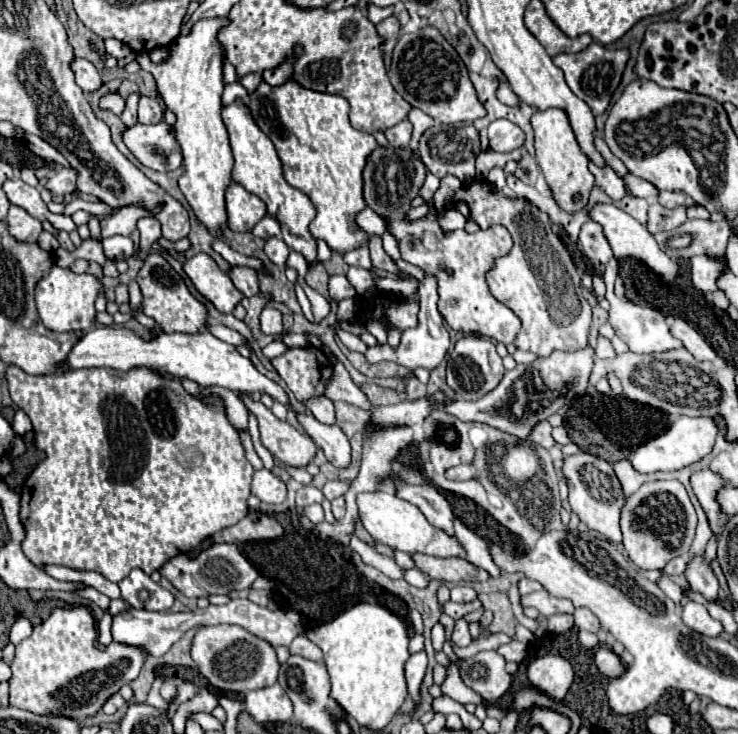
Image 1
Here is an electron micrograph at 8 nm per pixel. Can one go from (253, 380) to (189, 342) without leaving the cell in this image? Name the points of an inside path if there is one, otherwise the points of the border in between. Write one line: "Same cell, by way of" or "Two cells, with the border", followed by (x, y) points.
Same cell, by way of (224, 364)

